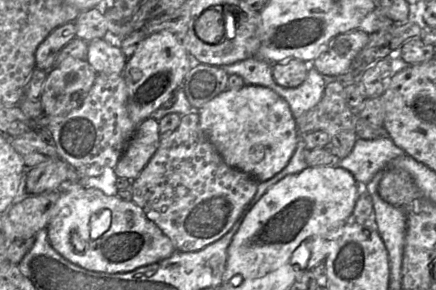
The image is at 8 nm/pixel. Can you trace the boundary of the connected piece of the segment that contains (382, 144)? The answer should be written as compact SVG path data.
M386 135L374 140L364 140L358 138L354 148L347 157L343 159L335 159L335 163L333 165L326 166L337 166L349 171L360 186L365 186L392 160L403 154L405 154L404 151L396 146L395 143Z

